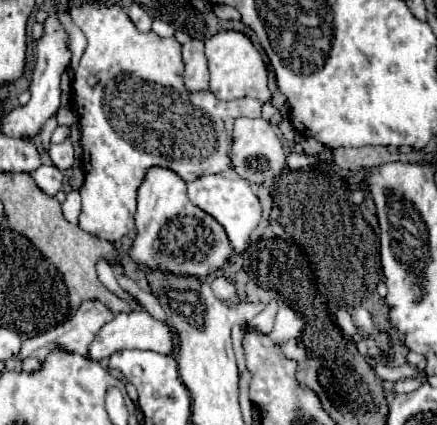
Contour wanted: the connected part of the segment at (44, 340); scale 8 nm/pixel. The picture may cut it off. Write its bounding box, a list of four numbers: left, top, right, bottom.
[17,301,115,361]

